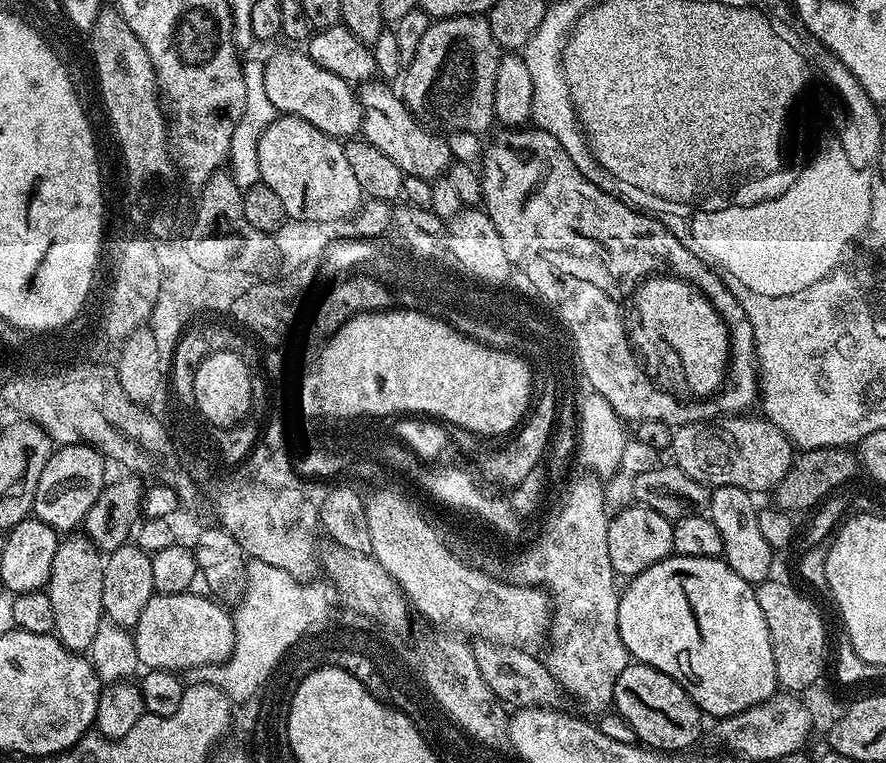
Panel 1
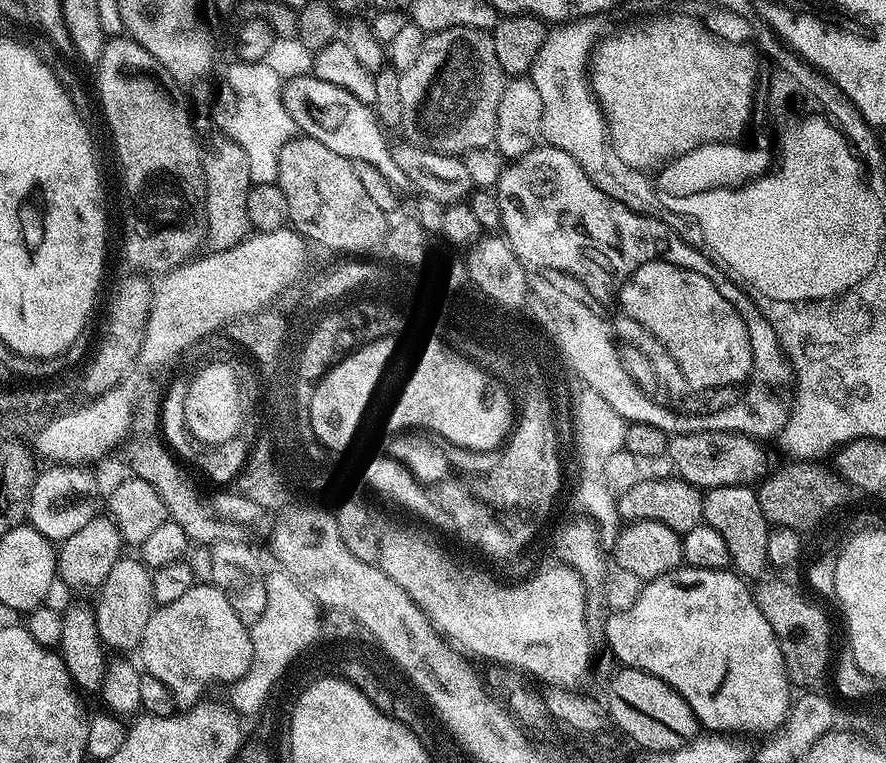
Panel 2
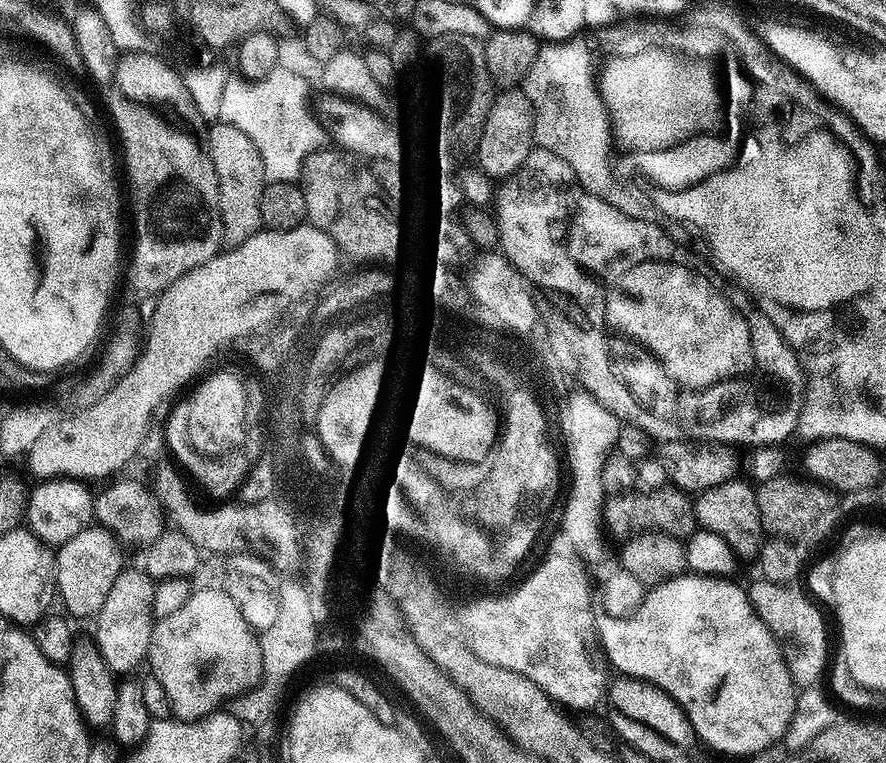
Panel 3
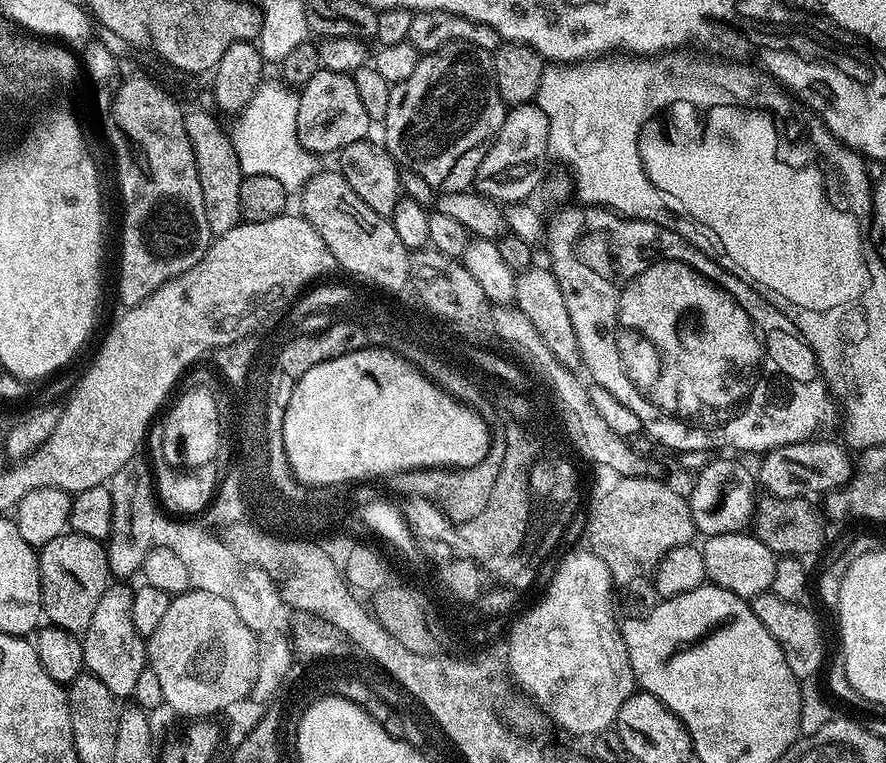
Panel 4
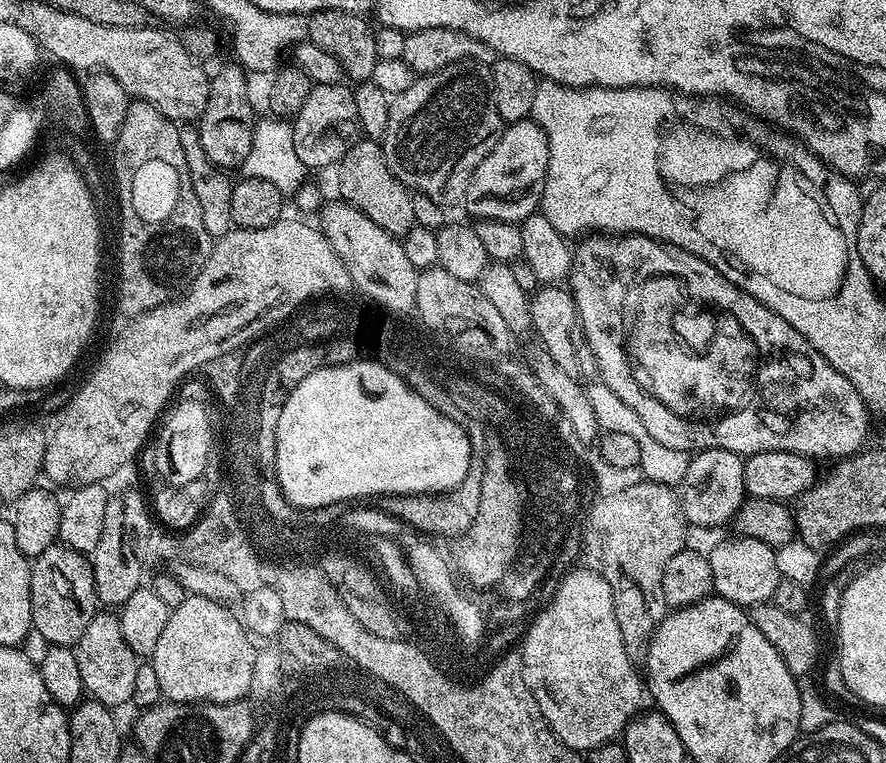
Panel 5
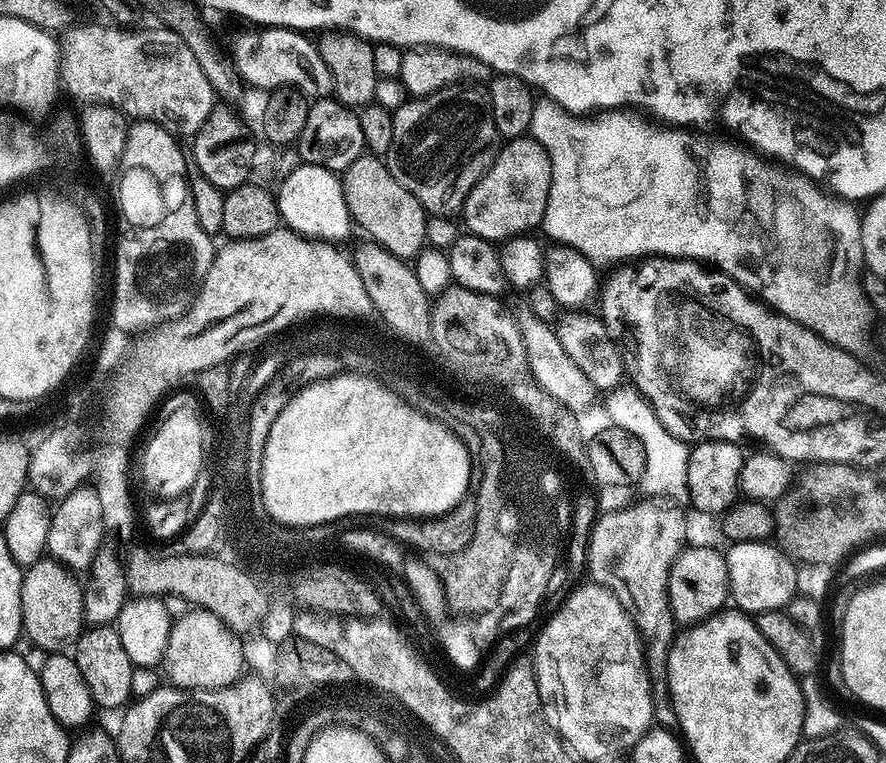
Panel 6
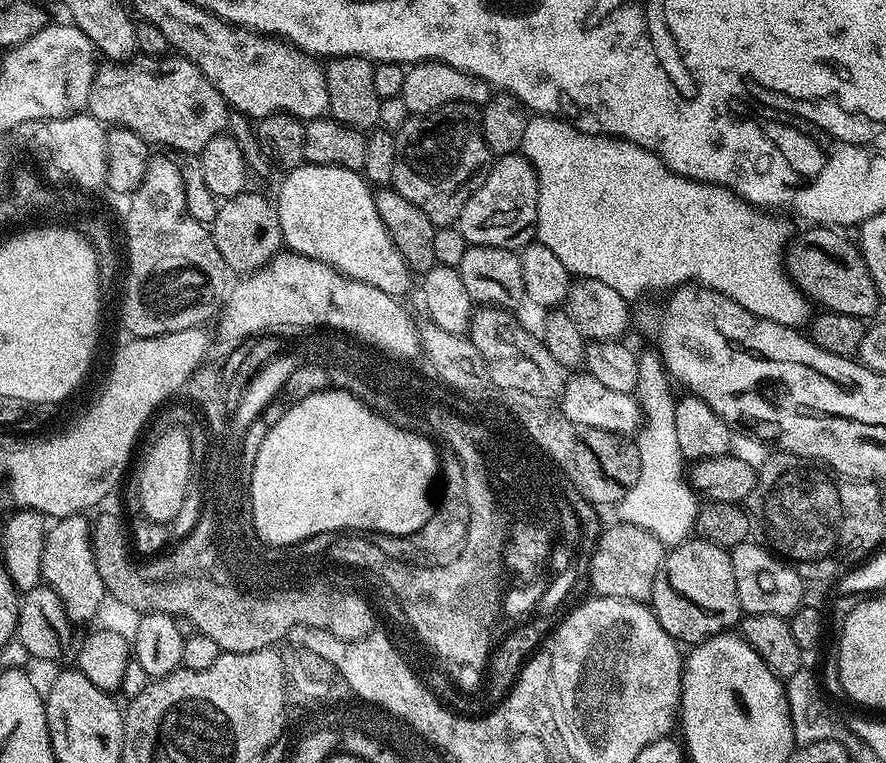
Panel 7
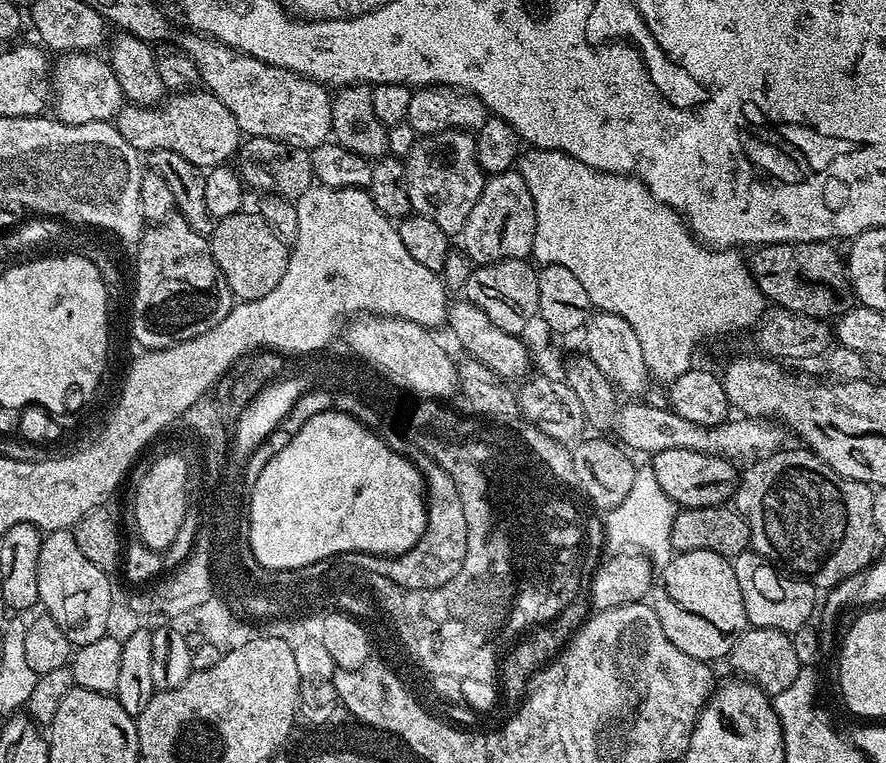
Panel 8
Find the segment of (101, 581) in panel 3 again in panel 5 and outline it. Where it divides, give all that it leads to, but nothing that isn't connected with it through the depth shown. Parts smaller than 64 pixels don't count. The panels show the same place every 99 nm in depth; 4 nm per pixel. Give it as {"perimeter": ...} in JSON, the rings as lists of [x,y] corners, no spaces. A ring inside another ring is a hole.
{"perimeter":[[[57,542],[35,556],[31,565],[30,606],[35,635],[48,640],[44,642],[49,645],[75,646],[98,611],[96,582],[89,557]]]}

